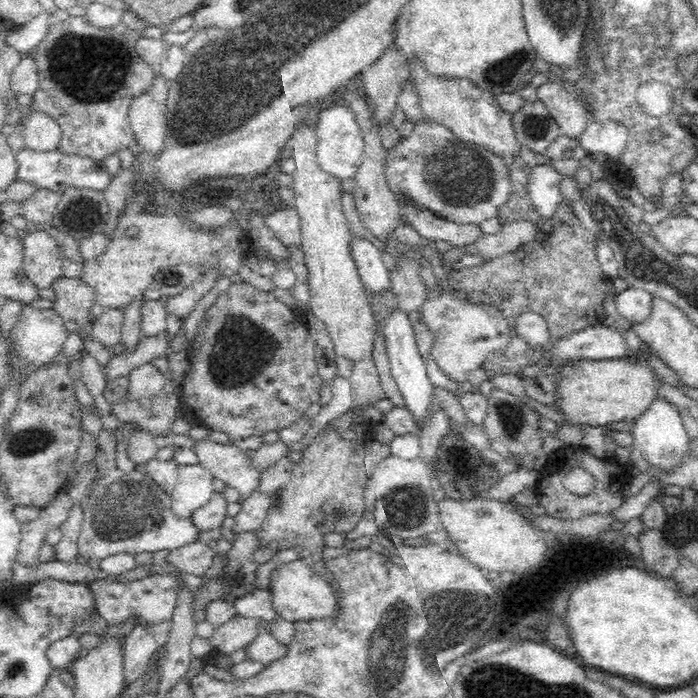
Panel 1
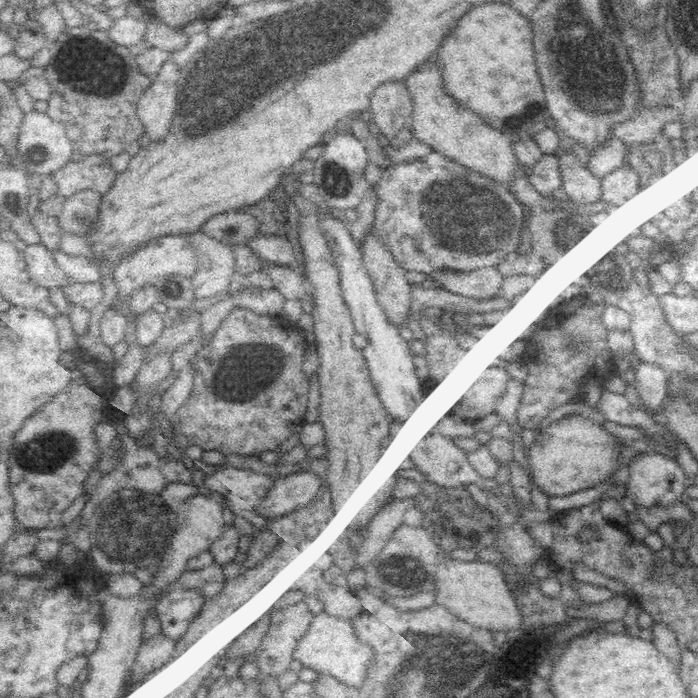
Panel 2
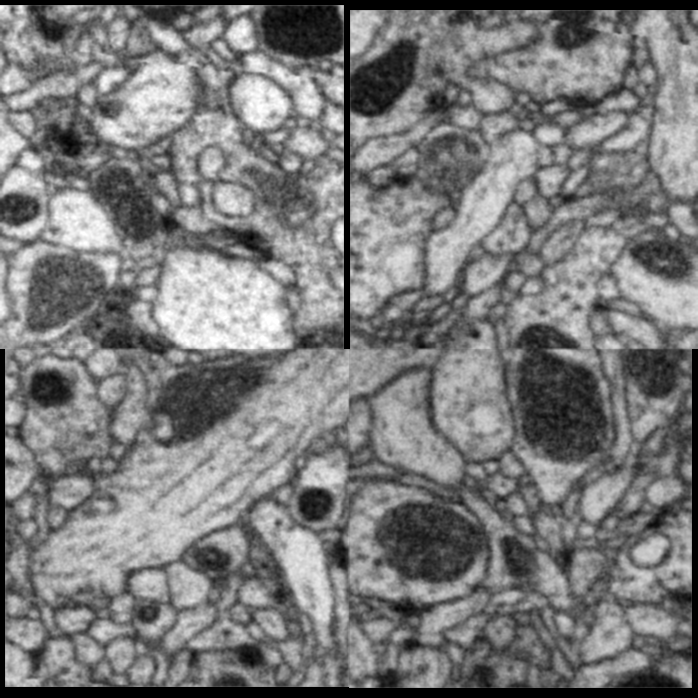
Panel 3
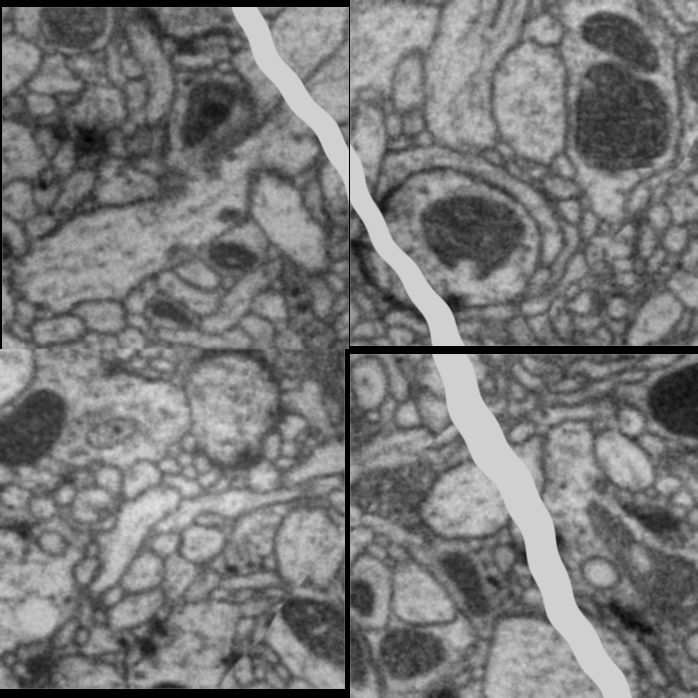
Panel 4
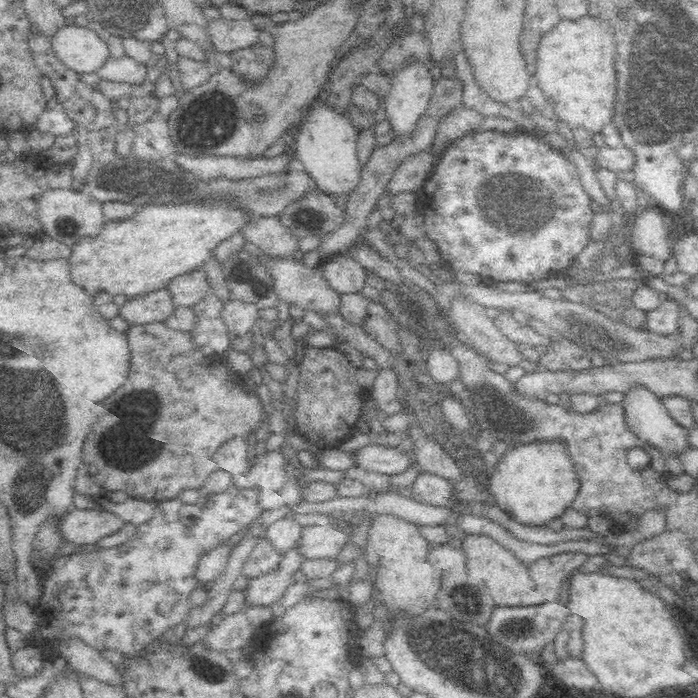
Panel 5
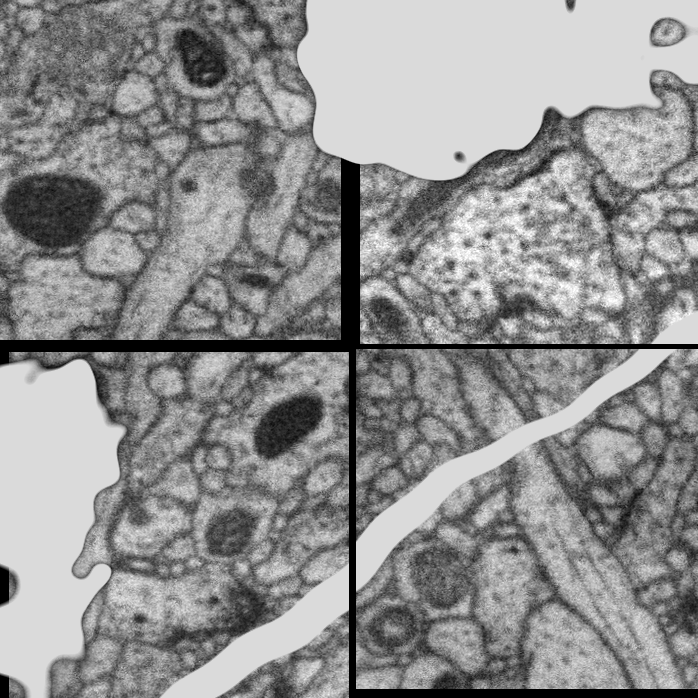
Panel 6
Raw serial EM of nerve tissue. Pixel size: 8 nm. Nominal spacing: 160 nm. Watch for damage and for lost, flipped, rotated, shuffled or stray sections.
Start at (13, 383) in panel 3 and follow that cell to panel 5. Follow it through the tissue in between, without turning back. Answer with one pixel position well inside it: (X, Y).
(123, 69)

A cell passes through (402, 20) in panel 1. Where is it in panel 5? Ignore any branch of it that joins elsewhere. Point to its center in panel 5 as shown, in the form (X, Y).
(575, 62)

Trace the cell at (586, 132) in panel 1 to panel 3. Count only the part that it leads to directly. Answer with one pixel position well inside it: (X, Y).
(597, 498)

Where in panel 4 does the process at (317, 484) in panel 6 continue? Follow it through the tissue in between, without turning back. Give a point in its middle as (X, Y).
(117, 548)

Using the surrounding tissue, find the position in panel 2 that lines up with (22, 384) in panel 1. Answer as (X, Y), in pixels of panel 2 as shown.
(29, 400)

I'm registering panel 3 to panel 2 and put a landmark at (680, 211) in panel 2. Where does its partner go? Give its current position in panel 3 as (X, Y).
(620, 516)

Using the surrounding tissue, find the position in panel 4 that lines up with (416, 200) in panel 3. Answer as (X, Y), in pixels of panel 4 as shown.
(49, 552)

